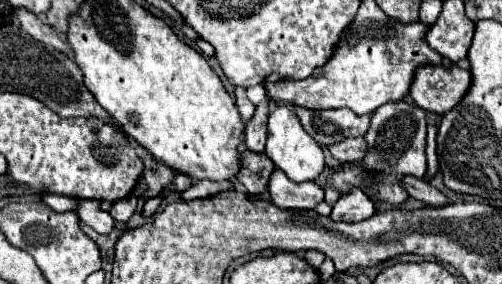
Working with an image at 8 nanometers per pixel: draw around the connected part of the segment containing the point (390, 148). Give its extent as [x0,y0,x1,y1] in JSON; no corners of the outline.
[326,101,426,203]

